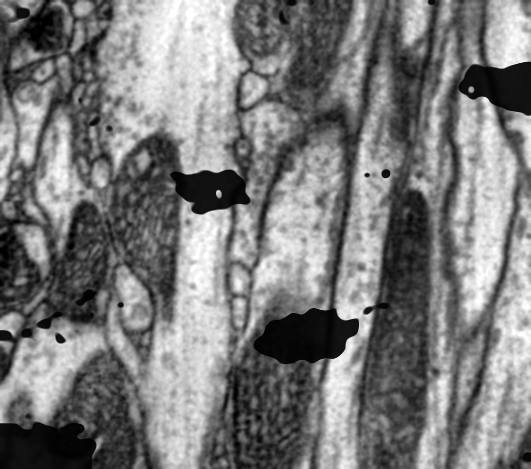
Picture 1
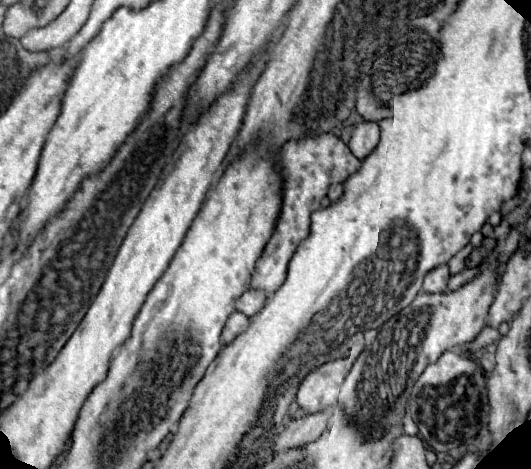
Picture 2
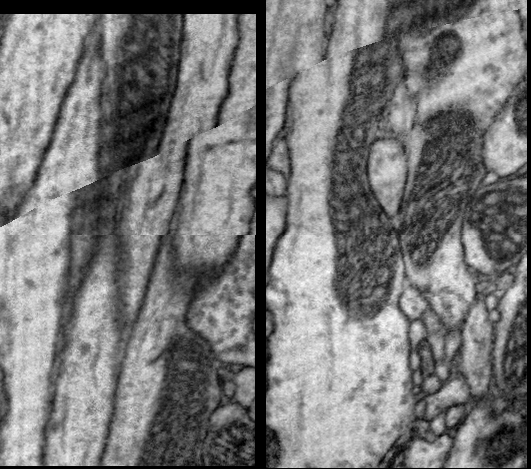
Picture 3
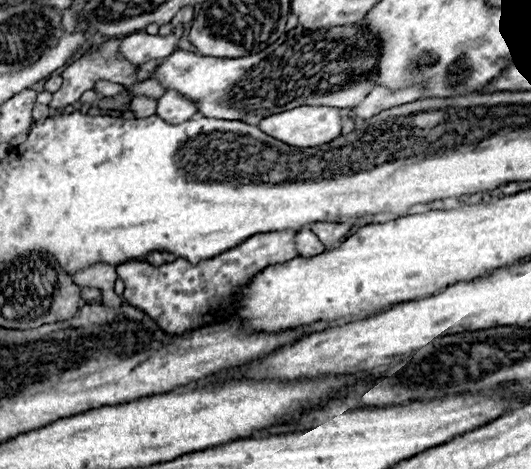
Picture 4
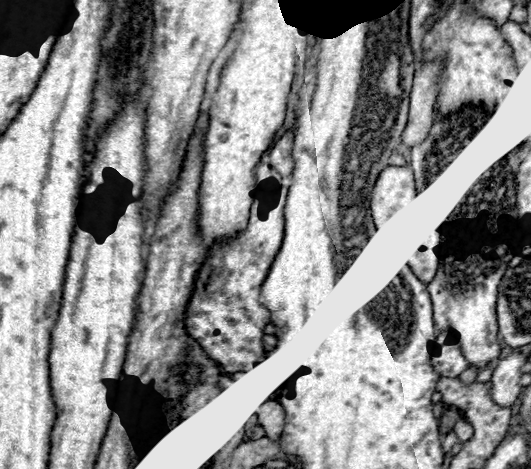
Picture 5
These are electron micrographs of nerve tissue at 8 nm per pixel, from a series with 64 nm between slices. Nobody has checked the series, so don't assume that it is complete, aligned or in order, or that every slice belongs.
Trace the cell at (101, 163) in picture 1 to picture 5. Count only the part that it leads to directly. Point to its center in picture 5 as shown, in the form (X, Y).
(447, 358)

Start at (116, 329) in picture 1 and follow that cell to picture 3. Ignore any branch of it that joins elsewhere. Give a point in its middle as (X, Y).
(400, 111)

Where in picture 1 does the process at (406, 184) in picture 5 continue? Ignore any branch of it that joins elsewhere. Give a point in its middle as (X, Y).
(137, 312)

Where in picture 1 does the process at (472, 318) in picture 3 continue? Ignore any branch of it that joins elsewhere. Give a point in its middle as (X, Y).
(33, 105)

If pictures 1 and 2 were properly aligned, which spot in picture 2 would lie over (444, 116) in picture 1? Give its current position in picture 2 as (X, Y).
(193, 43)

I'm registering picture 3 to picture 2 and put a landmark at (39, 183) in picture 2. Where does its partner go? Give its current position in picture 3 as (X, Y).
(58, 142)

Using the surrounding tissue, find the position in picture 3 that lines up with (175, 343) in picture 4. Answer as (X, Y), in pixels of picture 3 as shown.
(176, 315)

